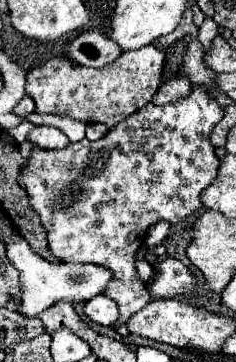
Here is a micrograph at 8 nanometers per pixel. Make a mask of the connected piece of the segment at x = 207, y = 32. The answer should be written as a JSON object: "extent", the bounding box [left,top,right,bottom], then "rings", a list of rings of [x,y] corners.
{"extent":[200,18,220,50],"rings":[[[206,18],[204,20],[204,24],[200,26],[200,42],[202,42],[202,46],[204,46],[204,50],[208,50],[210,48],[210,44],[212,44],[212,40],[214,40],[214,36],[220,32],[220,28],[218,28],[218,24],[212,20],[212,18]]]}

